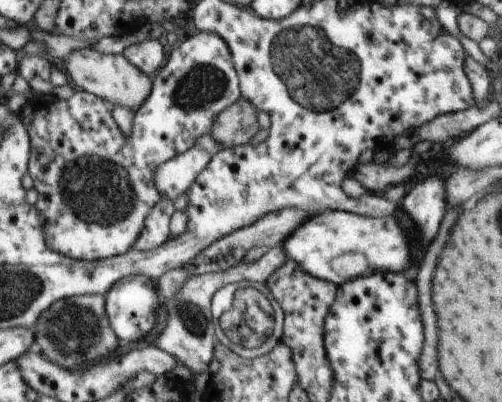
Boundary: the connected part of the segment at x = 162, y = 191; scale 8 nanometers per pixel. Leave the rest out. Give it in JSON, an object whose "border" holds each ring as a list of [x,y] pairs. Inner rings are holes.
{"border":[[[192,146],[158,166],[154,172],[154,181],[161,197],[174,203],[175,199],[186,194],[210,160],[211,155],[206,150]]]}

